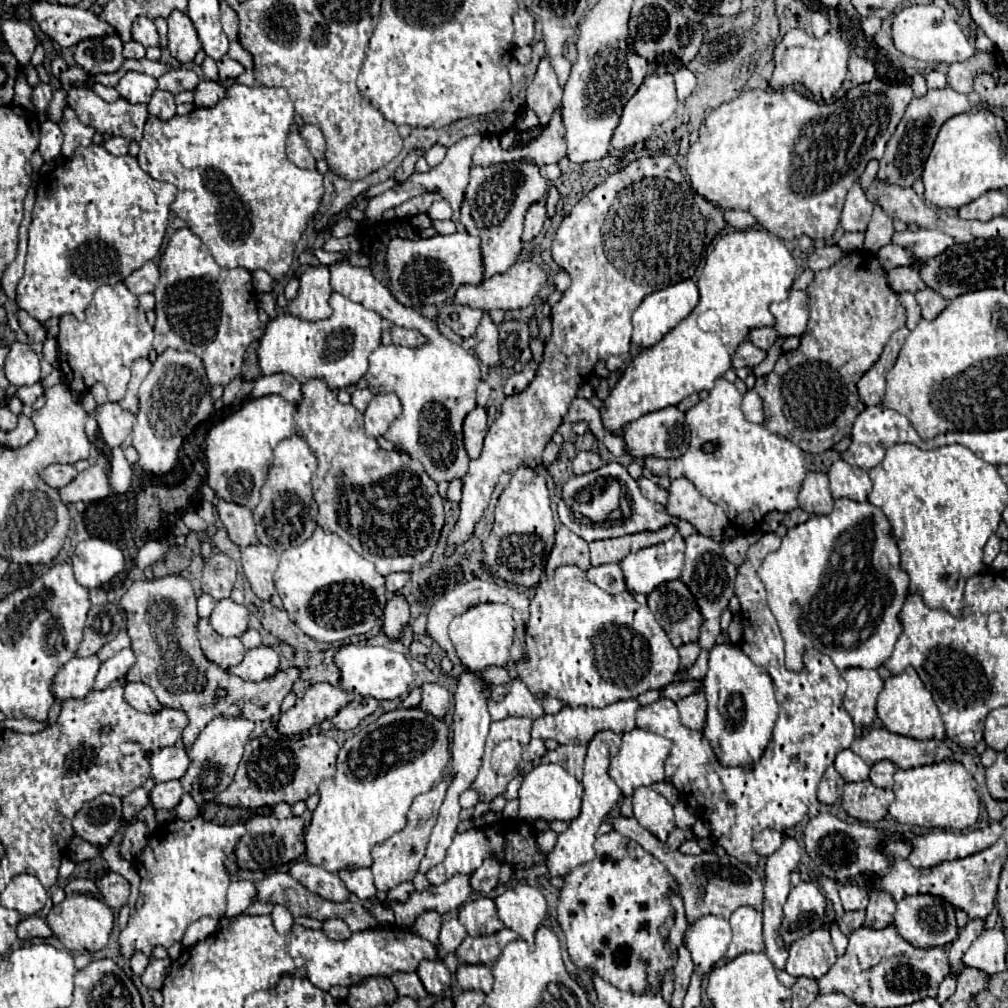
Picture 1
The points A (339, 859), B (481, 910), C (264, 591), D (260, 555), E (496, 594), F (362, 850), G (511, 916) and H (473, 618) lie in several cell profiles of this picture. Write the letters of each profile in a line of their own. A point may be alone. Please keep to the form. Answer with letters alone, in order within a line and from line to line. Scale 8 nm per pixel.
A F
B
C D
E
G
H

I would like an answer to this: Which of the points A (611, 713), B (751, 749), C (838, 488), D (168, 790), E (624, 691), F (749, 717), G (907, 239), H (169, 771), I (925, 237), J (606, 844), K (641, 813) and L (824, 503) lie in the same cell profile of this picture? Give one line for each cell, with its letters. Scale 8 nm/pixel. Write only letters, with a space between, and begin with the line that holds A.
A
B F
C
D
E
G I
H
J
K
L

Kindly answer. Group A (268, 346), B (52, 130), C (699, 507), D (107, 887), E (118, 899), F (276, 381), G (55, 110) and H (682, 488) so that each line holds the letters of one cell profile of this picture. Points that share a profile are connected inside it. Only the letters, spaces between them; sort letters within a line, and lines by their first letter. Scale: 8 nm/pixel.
A
B
C H
D E
F
G

